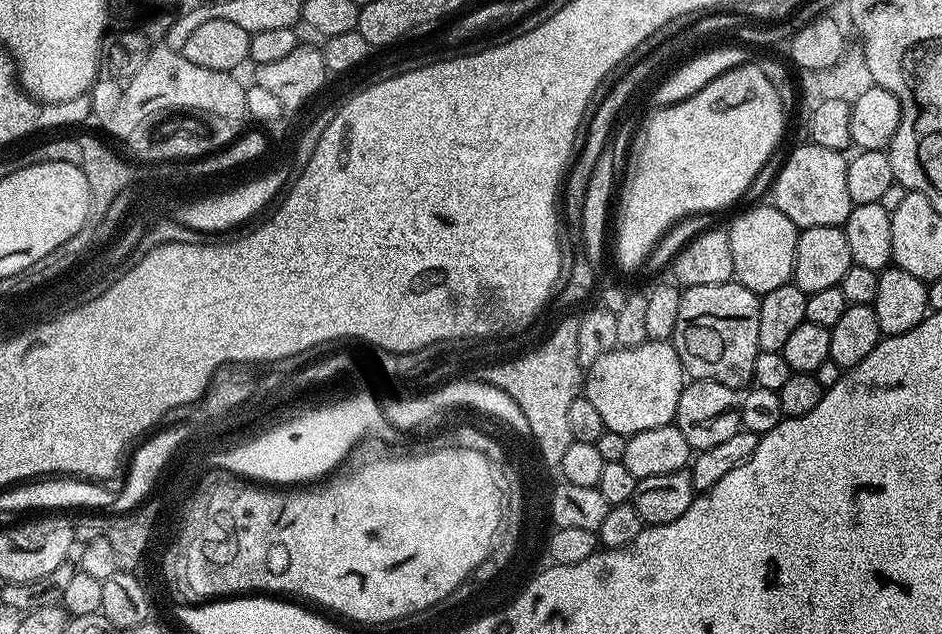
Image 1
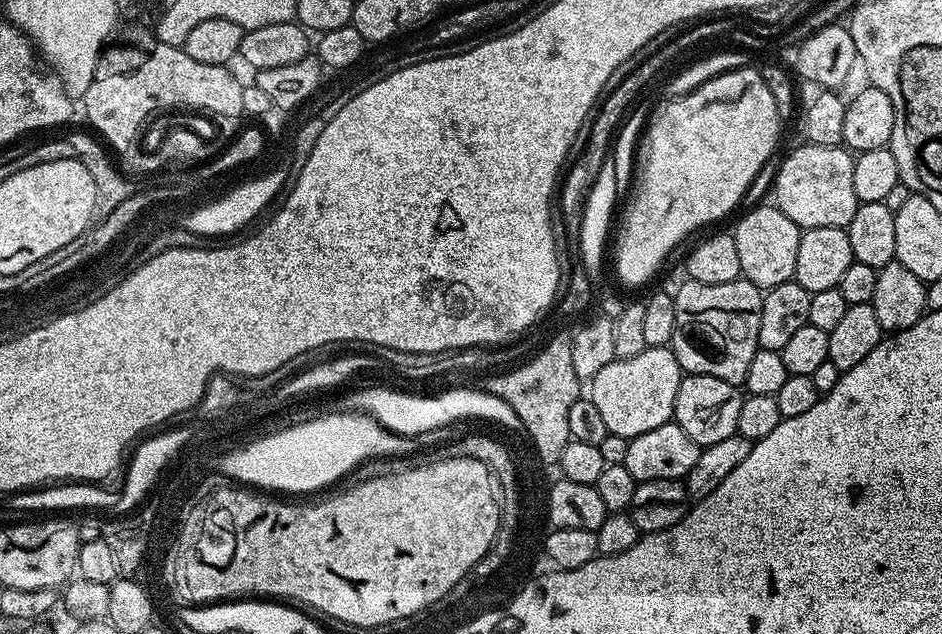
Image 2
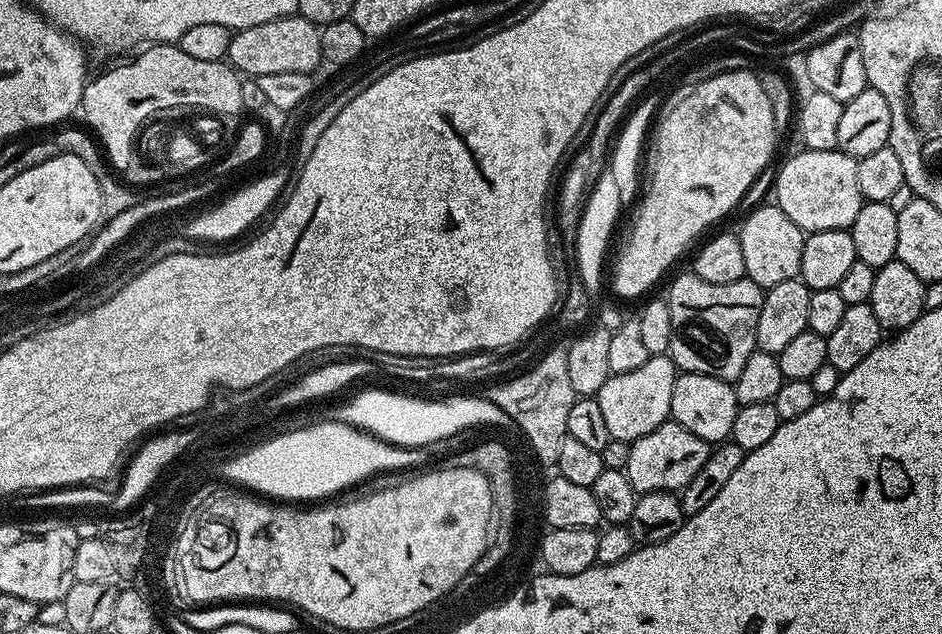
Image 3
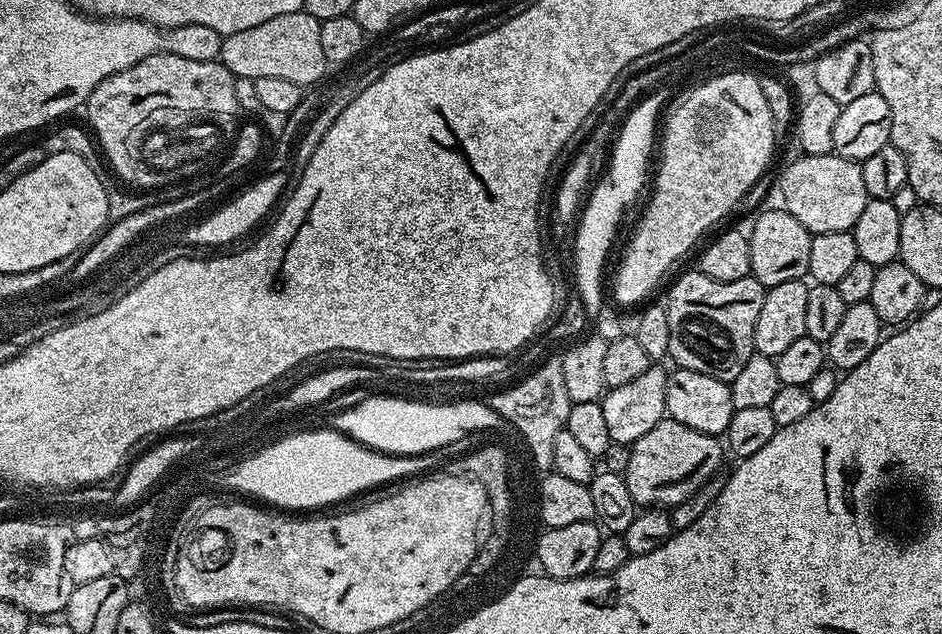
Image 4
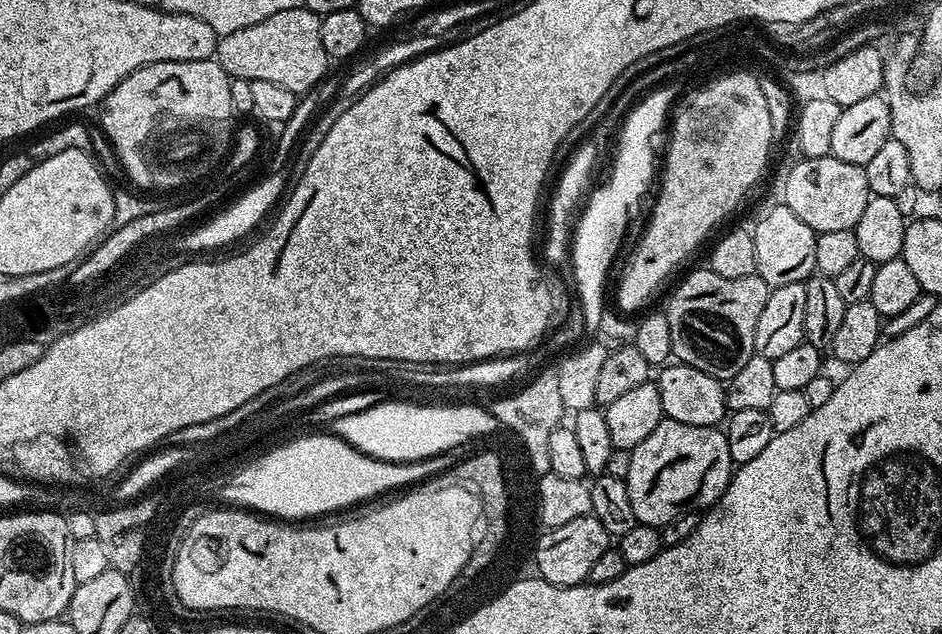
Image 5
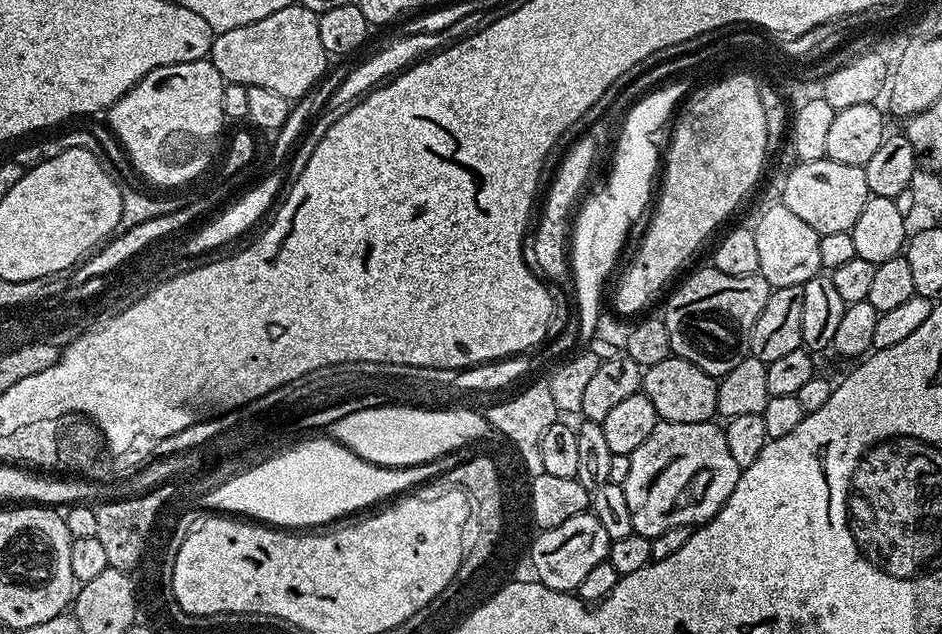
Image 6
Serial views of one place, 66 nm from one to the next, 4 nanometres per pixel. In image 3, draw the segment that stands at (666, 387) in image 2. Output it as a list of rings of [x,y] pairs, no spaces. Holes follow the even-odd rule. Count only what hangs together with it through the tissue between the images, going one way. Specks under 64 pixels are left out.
[[[668,354],[649,356],[648,361],[638,366],[638,370],[609,375],[608,381],[596,391],[594,399],[602,409],[602,418],[606,421],[606,430],[610,430],[612,439],[637,440],[669,419],[672,414],[670,394],[674,394],[677,375],[676,363]]]

